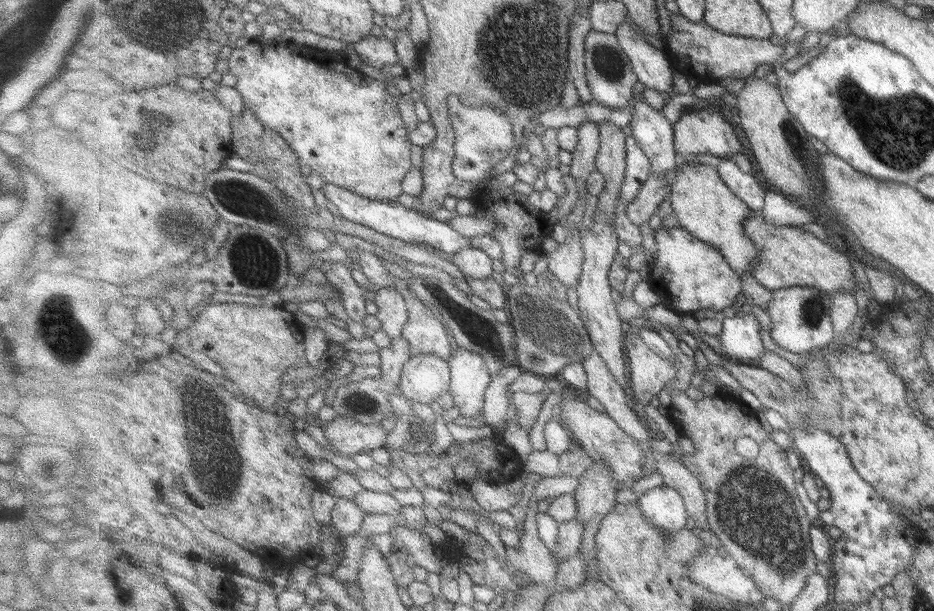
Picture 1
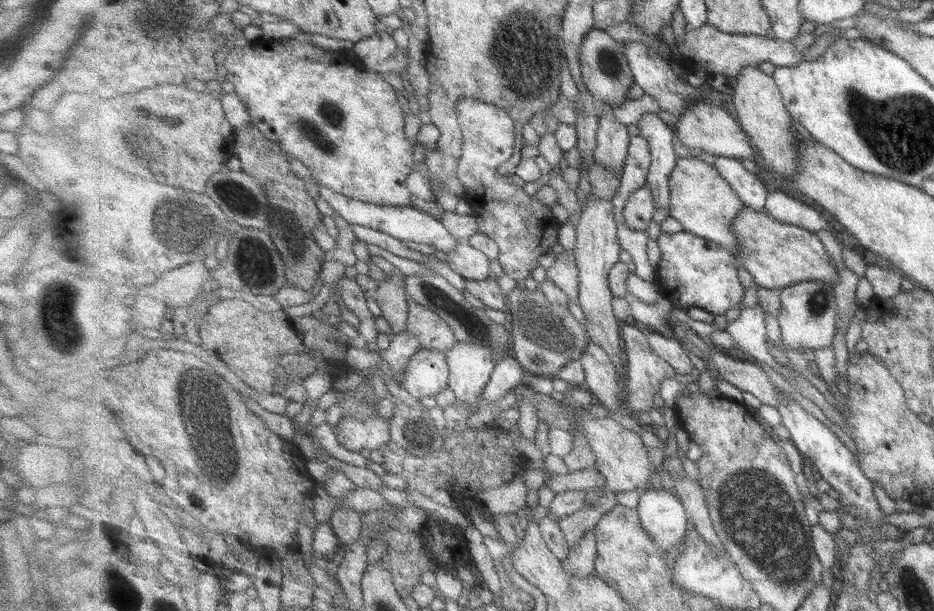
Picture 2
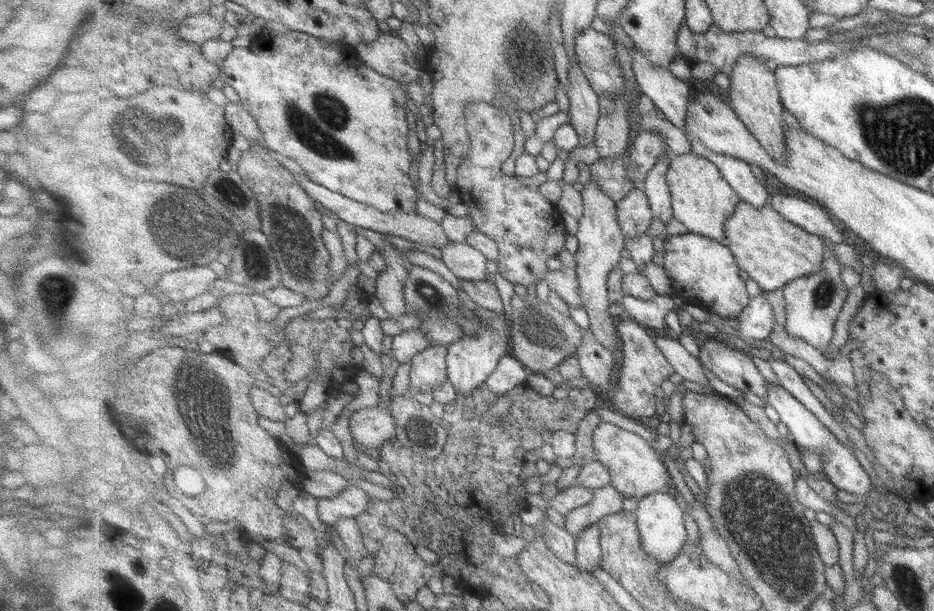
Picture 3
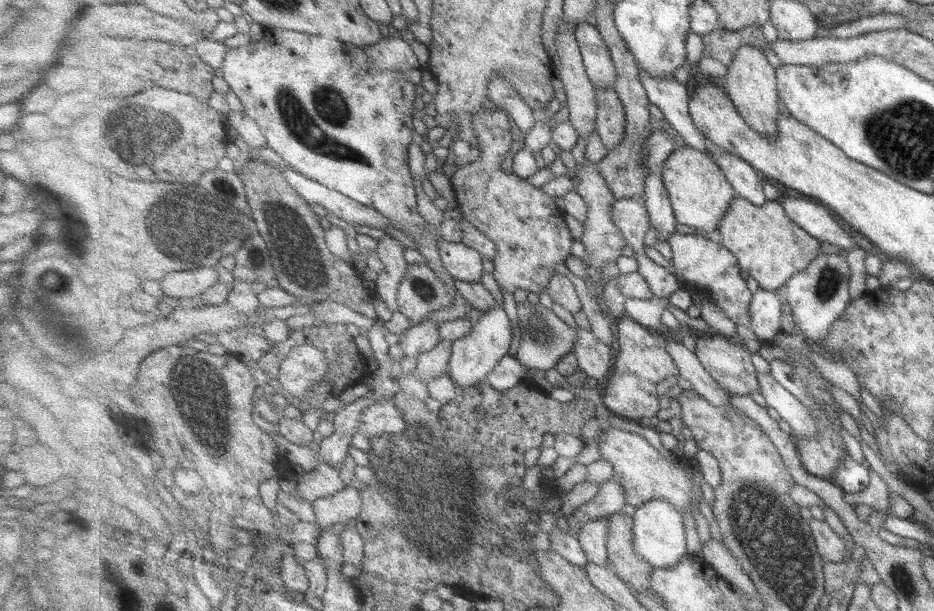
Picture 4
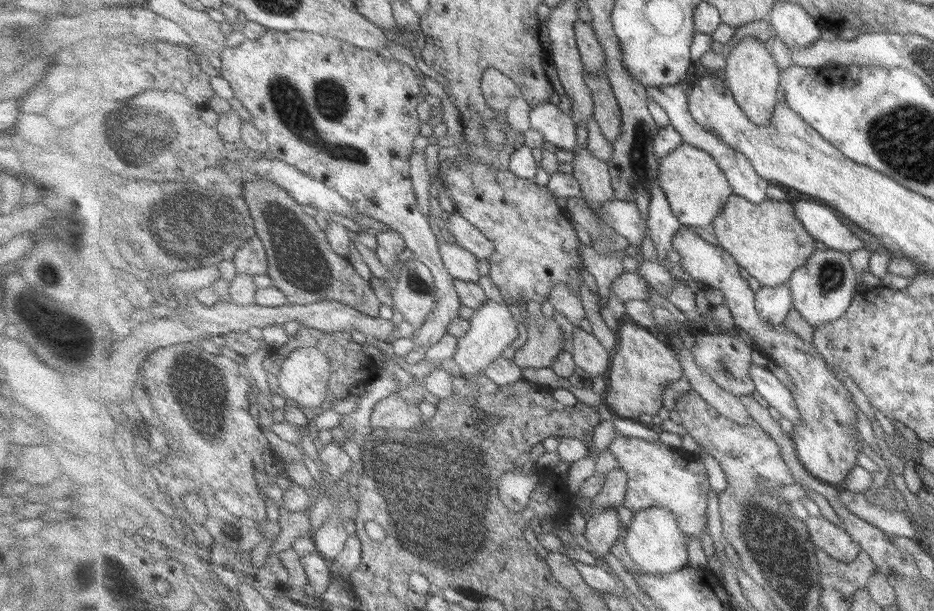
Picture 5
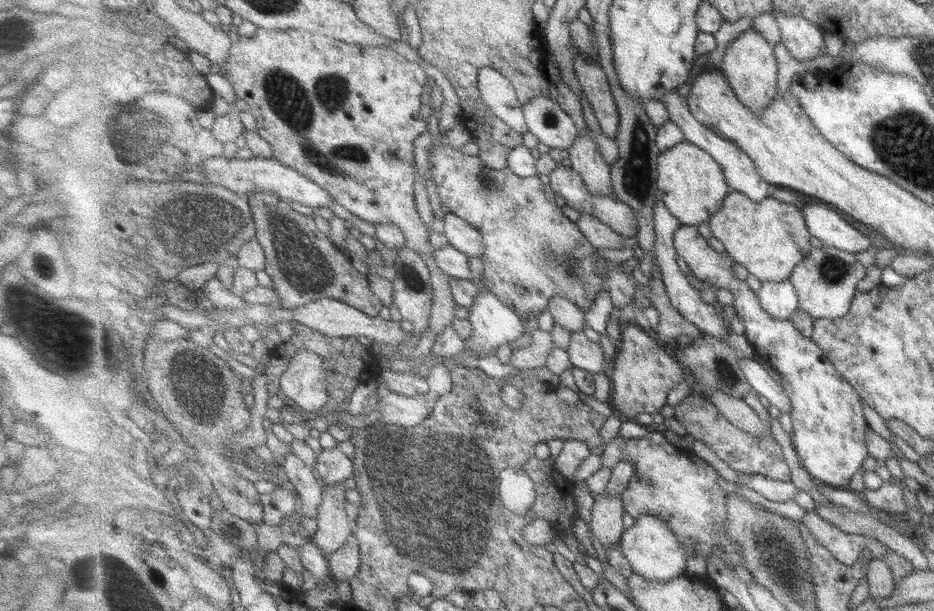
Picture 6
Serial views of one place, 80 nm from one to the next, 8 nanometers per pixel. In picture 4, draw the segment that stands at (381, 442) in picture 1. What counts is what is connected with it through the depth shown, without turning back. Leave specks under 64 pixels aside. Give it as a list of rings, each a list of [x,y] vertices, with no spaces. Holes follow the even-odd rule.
[[[393,399],[373,403],[364,410],[360,421],[361,426],[357,427],[357,433],[363,432],[370,441],[383,435],[400,435],[407,430],[404,414]]]

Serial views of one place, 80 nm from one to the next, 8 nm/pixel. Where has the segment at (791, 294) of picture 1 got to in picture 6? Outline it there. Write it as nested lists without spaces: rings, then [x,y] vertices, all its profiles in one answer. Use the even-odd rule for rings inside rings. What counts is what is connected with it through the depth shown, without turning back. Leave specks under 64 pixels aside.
[[[823,245],[821,248],[812,248],[809,255],[799,263],[790,282],[794,285],[799,296],[799,309],[811,314],[816,320],[842,318],[851,309],[857,295],[857,284],[867,276],[866,267],[855,258],[855,254],[843,249]]]

